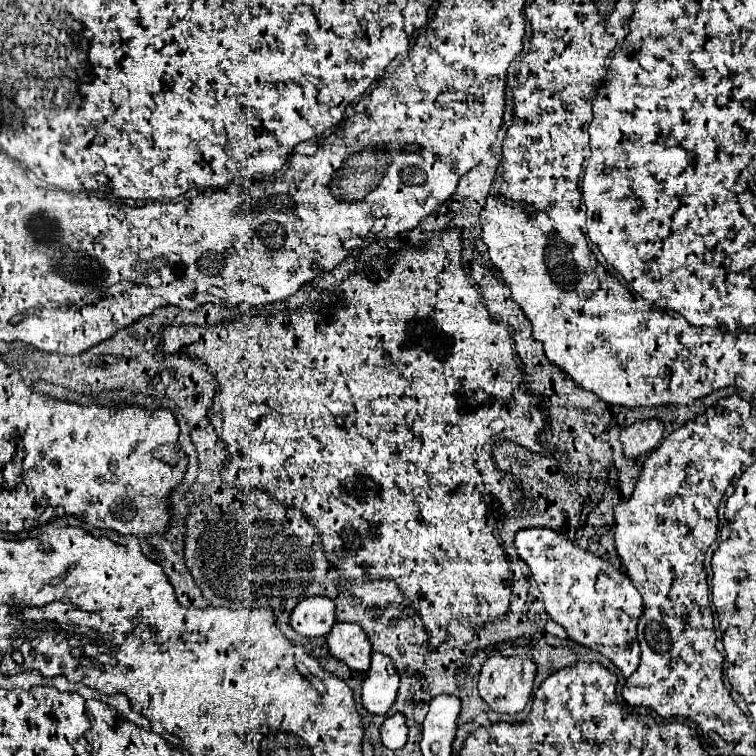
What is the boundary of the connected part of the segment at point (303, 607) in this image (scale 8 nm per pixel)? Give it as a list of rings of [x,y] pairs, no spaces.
[[[326,596],[304,598],[292,612],[292,628],[308,638],[320,638],[336,624],[334,600]]]

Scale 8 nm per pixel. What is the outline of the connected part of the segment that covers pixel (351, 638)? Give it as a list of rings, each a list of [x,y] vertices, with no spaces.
[[[338,622],[330,636],[326,636],[330,654],[336,660],[342,660],[346,666],[350,666],[356,672],[366,672],[370,668],[370,656],[372,646],[368,642],[366,632],[358,624],[344,624]]]

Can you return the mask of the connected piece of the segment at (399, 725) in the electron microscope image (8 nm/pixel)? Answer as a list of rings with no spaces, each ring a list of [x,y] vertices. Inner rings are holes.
[[[394,714],[386,718],[386,722],[380,728],[382,744],[390,750],[398,750],[406,744],[408,740],[408,726],[406,726],[406,716],[404,714]]]

